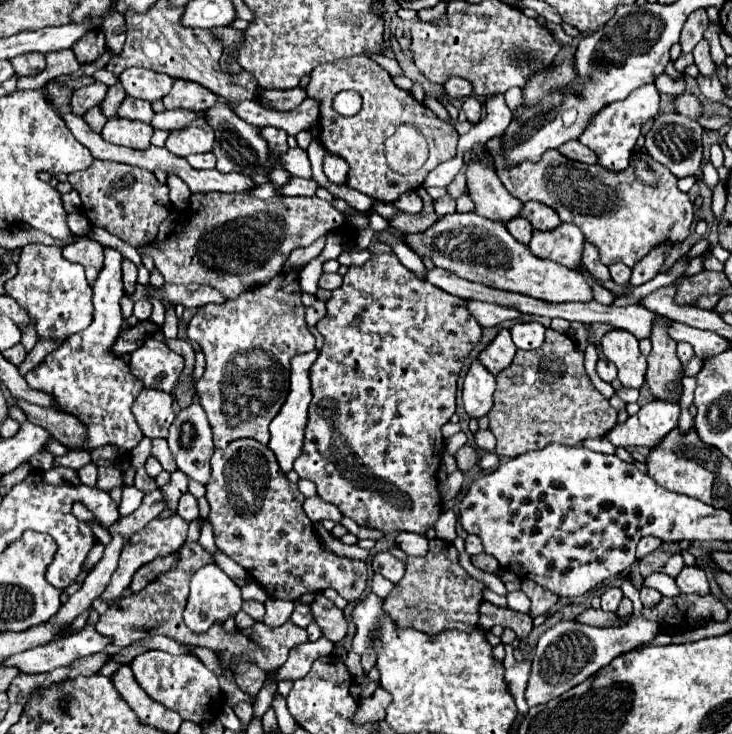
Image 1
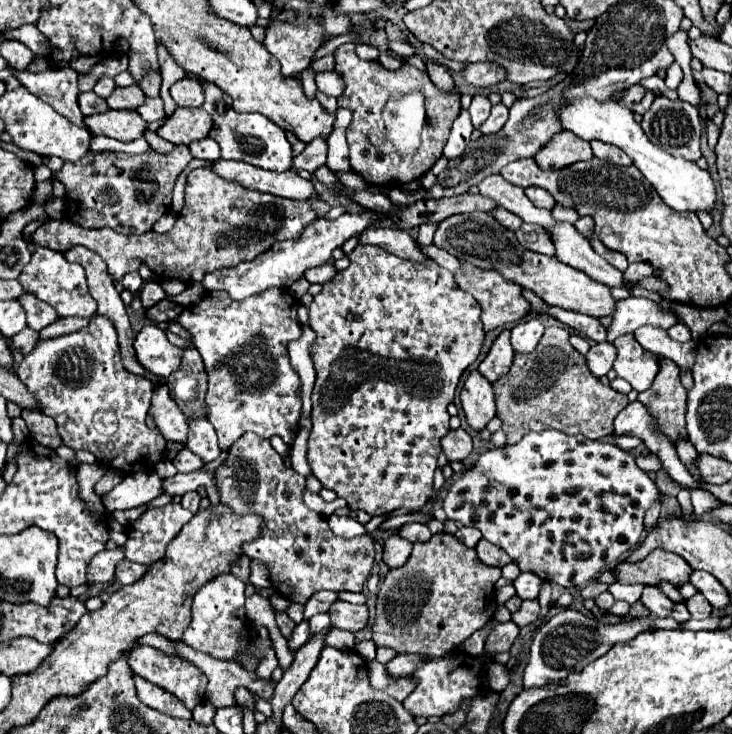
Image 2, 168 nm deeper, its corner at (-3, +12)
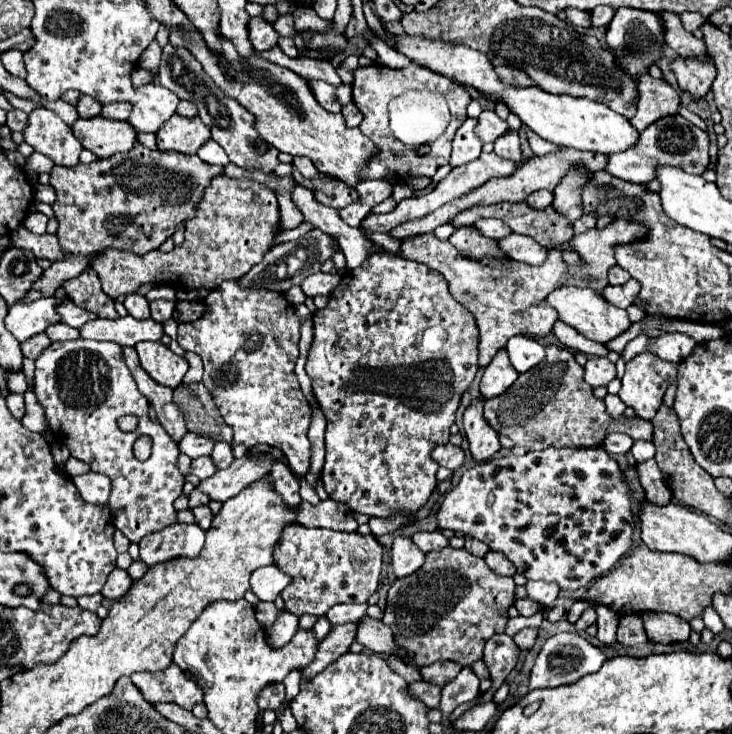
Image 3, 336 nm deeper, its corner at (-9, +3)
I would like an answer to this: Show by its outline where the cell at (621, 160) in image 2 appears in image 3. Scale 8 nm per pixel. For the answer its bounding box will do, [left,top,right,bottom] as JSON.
[606,115,708,183]

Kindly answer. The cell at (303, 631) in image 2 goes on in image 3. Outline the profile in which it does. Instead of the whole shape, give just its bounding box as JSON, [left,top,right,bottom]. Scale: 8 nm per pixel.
[312,617,332,641]

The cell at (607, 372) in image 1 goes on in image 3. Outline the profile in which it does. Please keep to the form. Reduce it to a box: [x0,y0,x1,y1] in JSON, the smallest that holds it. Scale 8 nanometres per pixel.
[584,357,616,387]

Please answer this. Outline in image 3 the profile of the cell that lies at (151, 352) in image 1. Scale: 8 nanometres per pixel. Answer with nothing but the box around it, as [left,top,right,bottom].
[134,341,188,387]

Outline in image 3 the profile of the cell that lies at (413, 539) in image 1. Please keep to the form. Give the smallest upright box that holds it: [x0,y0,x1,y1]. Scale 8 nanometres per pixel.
[412,531,448,553]

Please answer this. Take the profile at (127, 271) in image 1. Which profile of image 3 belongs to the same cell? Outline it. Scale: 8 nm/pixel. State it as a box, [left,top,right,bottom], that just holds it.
[124,293,150,319]

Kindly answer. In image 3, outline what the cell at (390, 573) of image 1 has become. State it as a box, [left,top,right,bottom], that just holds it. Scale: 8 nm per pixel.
[392,535,424,577]

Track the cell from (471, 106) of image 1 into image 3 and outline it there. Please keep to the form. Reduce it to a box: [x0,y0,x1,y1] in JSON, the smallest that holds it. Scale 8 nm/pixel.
[476,111,508,143]

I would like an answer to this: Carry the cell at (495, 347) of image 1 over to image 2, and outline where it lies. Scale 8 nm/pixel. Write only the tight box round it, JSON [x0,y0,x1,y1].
[478,330,514,382]

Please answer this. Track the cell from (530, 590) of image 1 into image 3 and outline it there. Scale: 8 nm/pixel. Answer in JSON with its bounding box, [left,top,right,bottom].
[514,627,538,649]

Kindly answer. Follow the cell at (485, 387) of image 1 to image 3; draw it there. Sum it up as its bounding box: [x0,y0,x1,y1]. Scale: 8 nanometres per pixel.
[464,397,500,461]

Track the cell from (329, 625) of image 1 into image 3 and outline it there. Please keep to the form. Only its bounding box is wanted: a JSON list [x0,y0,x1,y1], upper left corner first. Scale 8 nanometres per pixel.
[356,617,396,653]

